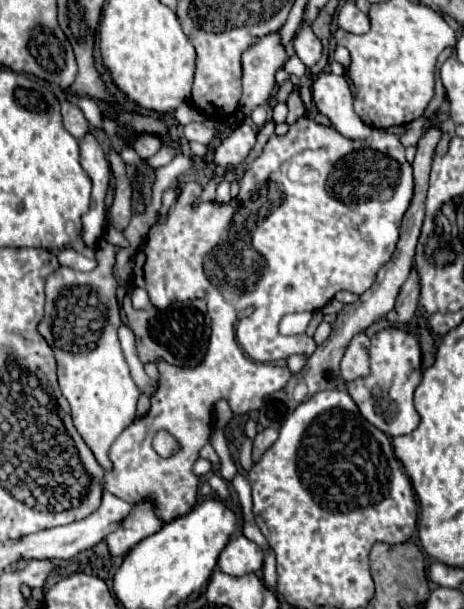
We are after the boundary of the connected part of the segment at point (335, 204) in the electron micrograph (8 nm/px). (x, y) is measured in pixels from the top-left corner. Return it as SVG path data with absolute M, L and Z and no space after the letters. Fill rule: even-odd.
M300 117L294 125L290 125L286 135L290 137L290 157L296 157L296 153L302 153L304 149L312 149L312 153L320 157L320 165L314 165L310 179L304 177L304 181L280 181L280 205L276 205L276 201L272 201L272 205L260 205L260 193L238 193L238 197L230 199L228 203L204 201L194 207L194 201L200 197L200 185L186 183L178 193L174 209L168 211L164 223L158 221L150 229L144 247L134 257L134 263L138 259L142 261L142 287L146 289L154 307L164 310L175 302L204 299L212 317L212 335L204 361L196 367L176 367L160 359L156 363L160 381L152 395L152 407L148 415L136 419L128 429L124 429L110 449L114 471L106 473L104 489L132 505L136 501L144 501L144 497L152 497L152 501L156 501L156 515L164 523L182 517L196 503L198 477L194 475L192 465L198 459L198 451L210 439L214 403L218 399L228 399L234 413L248 413L260 409L264 397L284 389L292 377L288 367L260 365L258 361L248 359L244 361L244 351L236 343L234 331L238 313L246 307L252 307L254 301L274 303L274 313L294 313L294 309L314 313L342 289L362 295L372 287L380 267L388 263L388 257L392 257L402 215L412 201L412 165L406 161L404 145L396 135L386 133L384 129L374 129L366 139L348 139L332 127L318 125L312 117ZM224 293L236 295L226 299ZM160 429L170 431L182 447L170 459L162 459L152 449L154 433Z

